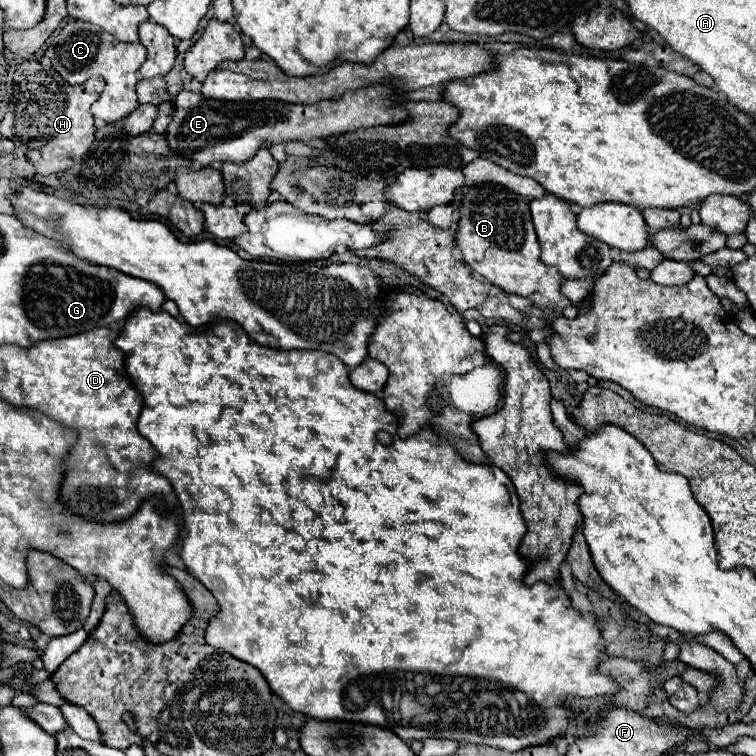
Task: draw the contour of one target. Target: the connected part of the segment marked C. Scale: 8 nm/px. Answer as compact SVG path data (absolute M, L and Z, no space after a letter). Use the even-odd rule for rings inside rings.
M67 21L67 25L53 35L47 49L53 69L67 79L67 83L83 83L91 75L101 75L105 79L105 91L93 103L93 117L99 117L107 123L115 123L121 117L127 117L139 103L135 95L137 71L147 57L147 49L141 43L121 43L113 35L101 31L99 27L83 21Z

